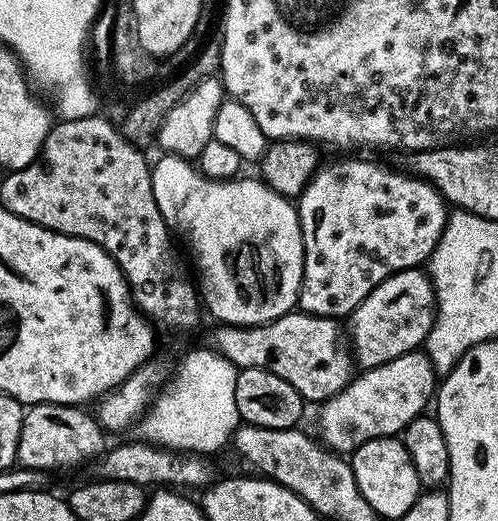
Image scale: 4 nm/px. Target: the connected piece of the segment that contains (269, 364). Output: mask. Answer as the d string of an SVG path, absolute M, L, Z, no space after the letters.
M294 310L286 316L280 316L266 324L256 324L250 328L240 328L234 324L218 323L217 344L215 350L223 358L229 359L239 370L242 368L258 368L259 370L271 370L271 374L279 374L283 382L291 382L295 390L306 402L324 402L329 400L339 390L343 390L355 375L355 364L351 359L348 347L341 345L343 332L337 329L338 321L328 316L312 316L310 312Z

